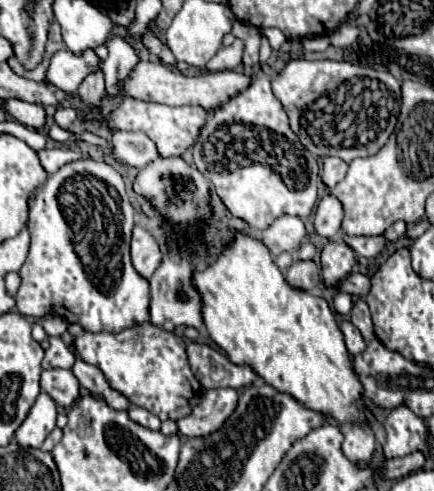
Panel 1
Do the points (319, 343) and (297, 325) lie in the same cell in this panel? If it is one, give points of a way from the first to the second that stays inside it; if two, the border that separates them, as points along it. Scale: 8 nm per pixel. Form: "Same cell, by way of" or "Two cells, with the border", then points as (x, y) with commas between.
Same cell, by way of (296, 330)

